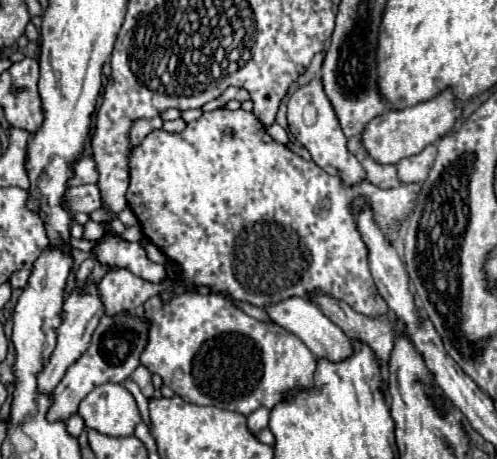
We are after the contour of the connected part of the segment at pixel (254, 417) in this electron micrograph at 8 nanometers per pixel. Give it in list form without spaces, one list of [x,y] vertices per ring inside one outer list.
[[[258,408],[256,412],[252,412],[248,416],[248,430],[252,434],[258,434],[260,430],[264,430],[268,426],[268,420],[270,420],[270,410],[268,408]]]

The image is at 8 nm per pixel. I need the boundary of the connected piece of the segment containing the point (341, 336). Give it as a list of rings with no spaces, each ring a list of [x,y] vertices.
[[[292,298],[292,300],[282,300],[280,304],[272,304],[272,308],[266,308],[266,312],[270,314],[270,318],[274,320],[274,324],[286,328],[288,332],[294,332],[298,338],[302,338],[302,342],[312,350],[312,354],[318,360],[330,360],[330,362],[344,362],[346,358],[356,354],[356,348],[352,344],[352,340],[344,334],[342,328],[338,328],[332,320],[328,320],[320,308],[312,302],[300,300],[300,298]]]

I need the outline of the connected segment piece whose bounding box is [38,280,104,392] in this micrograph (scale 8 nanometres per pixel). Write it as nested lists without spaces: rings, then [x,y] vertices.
[[[88,280],[88,282],[82,286],[82,292],[80,292],[80,288],[76,286],[76,288],[68,294],[68,298],[66,298],[66,302],[64,302],[64,320],[62,320],[62,324],[60,324],[60,328],[58,328],[58,344],[56,344],[56,350],[52,352],[52,358],[50,358],[48,366],[46,366],[46,368],[40,372],[40,376],[38,376],[38,390],[40,390],[40,392],[50,392],[50,390],[56,388],[56,384],[62,380],[64,372],[68,370],[68,366],[70,366],[72,362],[76,362],[76,358],[80,356],[80,352],[84,352],[84,348],[88,348],[90,336],[92,336],[92,332],[96,330],[96,326],[100,324],[100,318],[102,318],[102,316],[104,316],[104,304],[102,304],[102,300],[100,300],[98,286],[96,286],[92,280]]]

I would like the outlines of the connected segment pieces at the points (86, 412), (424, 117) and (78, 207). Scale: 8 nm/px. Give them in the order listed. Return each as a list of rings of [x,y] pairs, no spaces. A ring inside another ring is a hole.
[[[110,382],[94,388],[80,402],[78,412],[84,418],[86,428],[96,430],[96,432],[106,434],[106,436],[132,436],[134,434],[134,426],[140,422],[140,412],[138,412],[138,406],[136,406],[132,394],[124,386],[110,384]]]
[[[444,90],[428,102],[420,102],[404,110],[388,110],[376,116],[376,120],[372,120],[362,132],[362,146],[378,164],[396,164],[406,156],[422,152],[428,144],[434,144],[438,138],[448,134],[458,116],[460,106],[456,104],[452,90]]]
[[[84,184],[68,190],[68,196],[72,196],[72,212],[94,212],[102,206],[102,196],[98,184]]]

